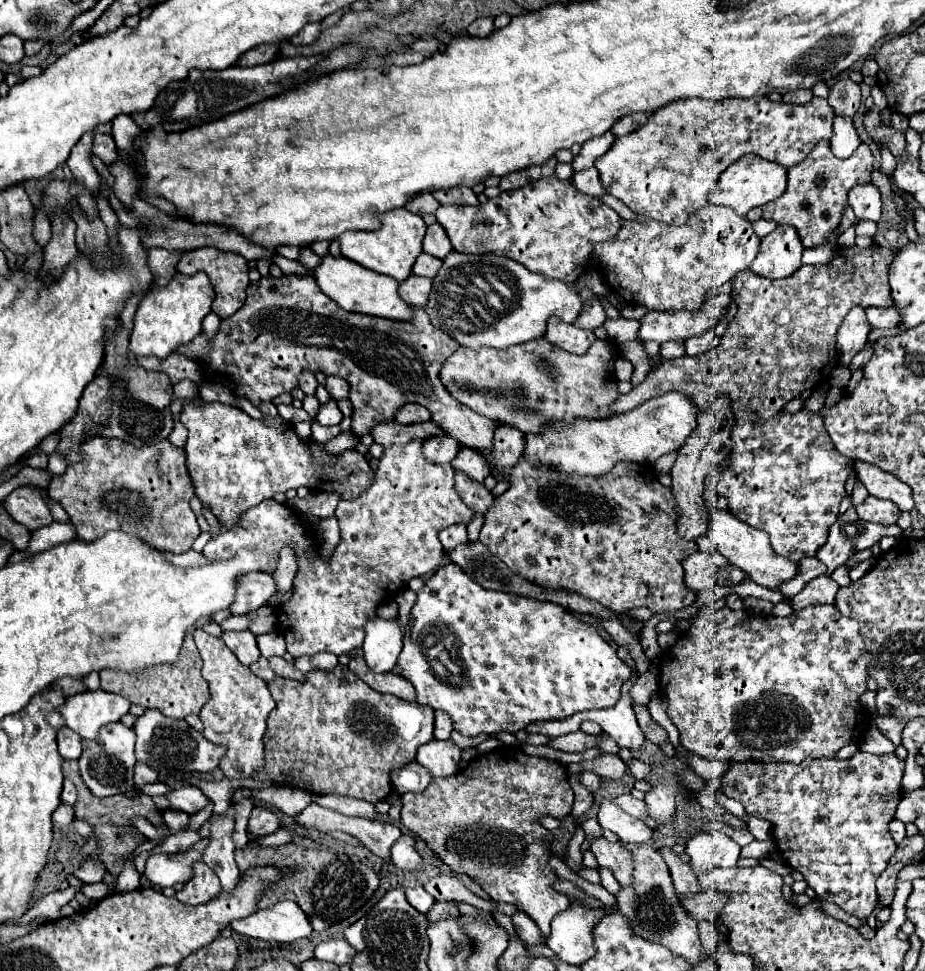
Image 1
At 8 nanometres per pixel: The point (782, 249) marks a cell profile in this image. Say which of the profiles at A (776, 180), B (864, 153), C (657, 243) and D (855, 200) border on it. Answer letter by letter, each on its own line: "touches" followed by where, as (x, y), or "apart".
A: apart
B: touches (797, 233)
C: touches (757, 253)
D: apart

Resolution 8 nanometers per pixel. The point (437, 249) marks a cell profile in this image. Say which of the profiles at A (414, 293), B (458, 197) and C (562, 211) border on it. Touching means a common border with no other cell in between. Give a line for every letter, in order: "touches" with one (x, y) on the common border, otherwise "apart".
A: apart
B: apart
C: touches (446, 233)

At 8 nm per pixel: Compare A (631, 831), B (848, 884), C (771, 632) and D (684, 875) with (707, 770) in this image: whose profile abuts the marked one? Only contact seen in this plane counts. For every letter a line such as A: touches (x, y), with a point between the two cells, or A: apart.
A: apart
B: touches (726, 769)
C: touches (707, 758)
D: apart

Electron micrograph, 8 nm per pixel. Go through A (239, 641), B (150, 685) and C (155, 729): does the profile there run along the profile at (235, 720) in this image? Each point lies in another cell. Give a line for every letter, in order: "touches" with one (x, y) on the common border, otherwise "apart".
A: touches (233, 653)
B: touches (200, 673)
C: touches (217, 745)

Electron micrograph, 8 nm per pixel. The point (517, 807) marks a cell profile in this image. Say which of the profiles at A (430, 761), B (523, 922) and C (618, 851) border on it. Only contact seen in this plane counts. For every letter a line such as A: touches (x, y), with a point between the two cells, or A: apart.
A: touches (448, 775)
B: touches (534, 922)
C: apart

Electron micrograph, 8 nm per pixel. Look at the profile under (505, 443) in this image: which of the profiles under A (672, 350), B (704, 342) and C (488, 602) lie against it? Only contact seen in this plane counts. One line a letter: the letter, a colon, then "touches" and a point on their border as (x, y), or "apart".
A: apart
B: apart
C: apart

